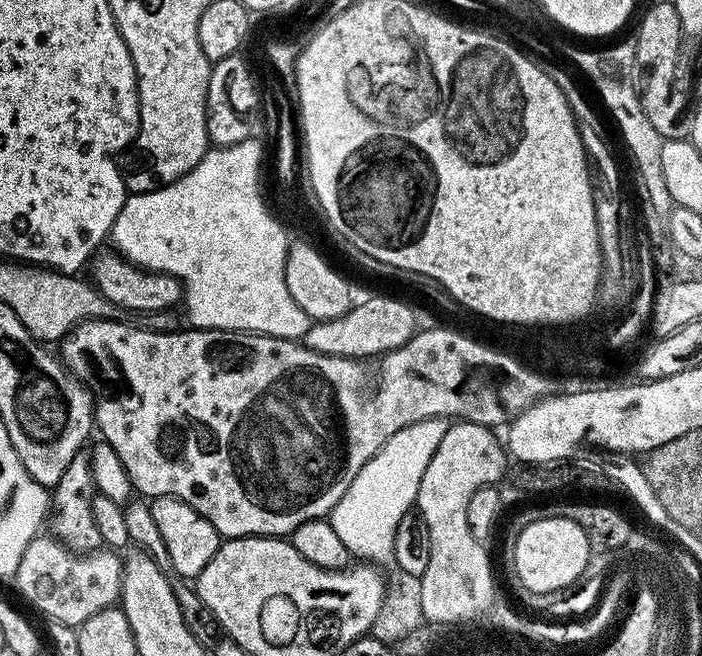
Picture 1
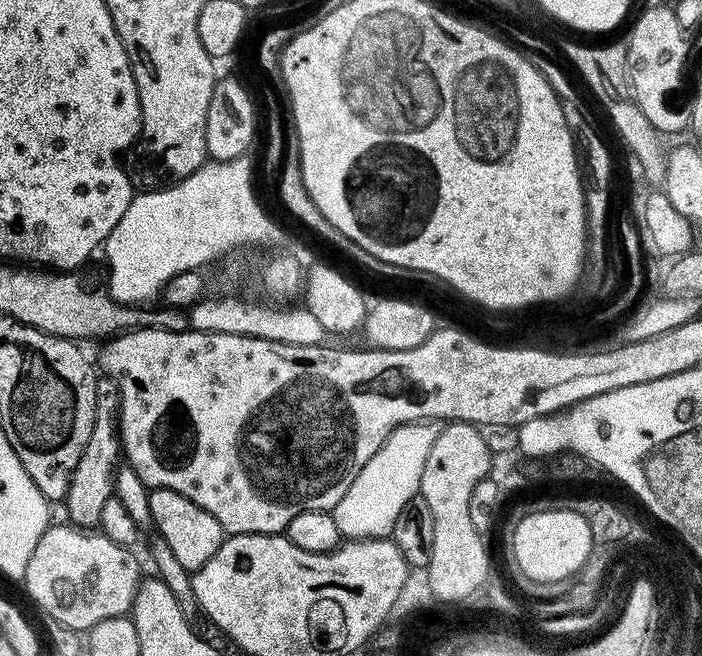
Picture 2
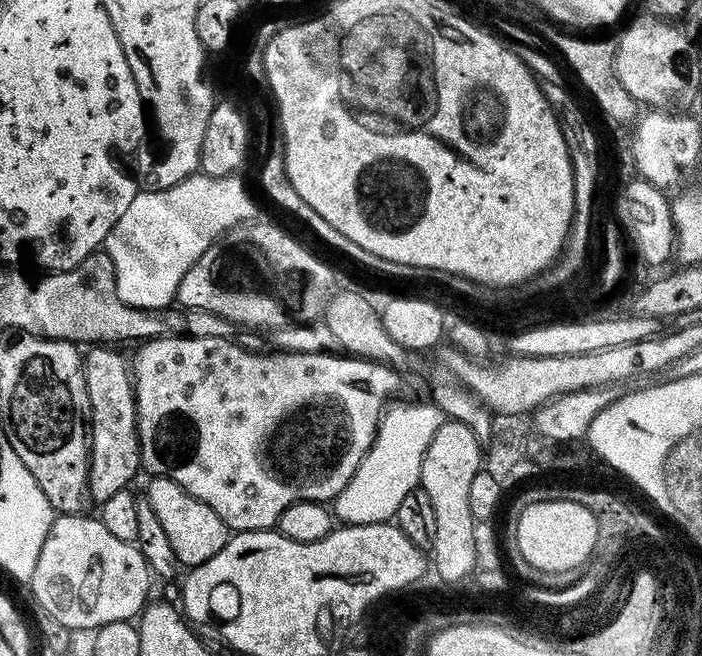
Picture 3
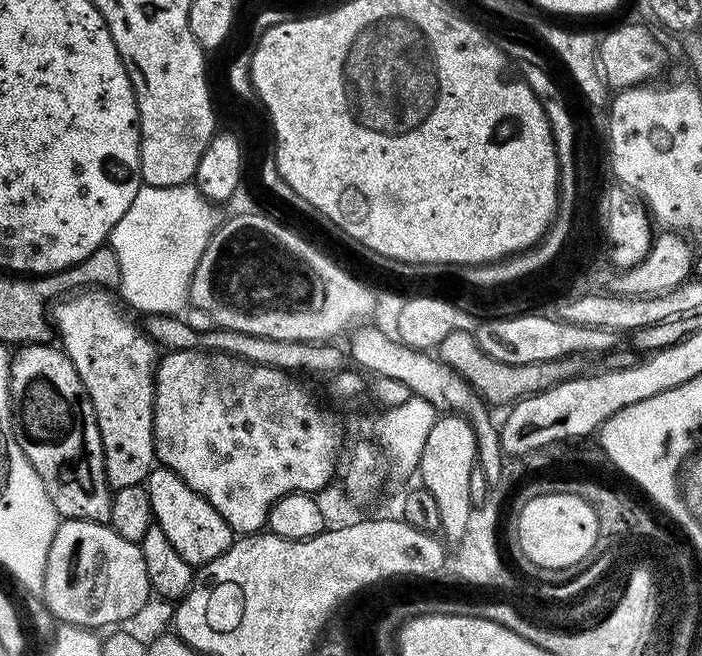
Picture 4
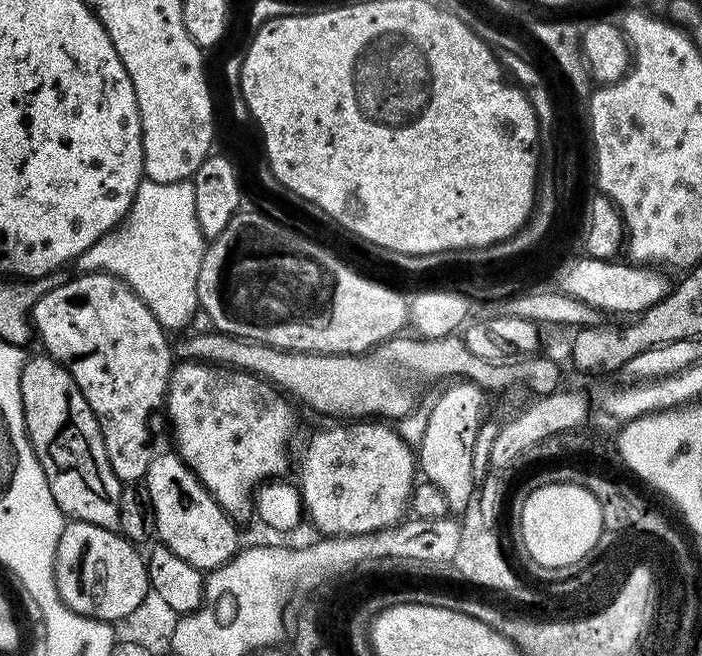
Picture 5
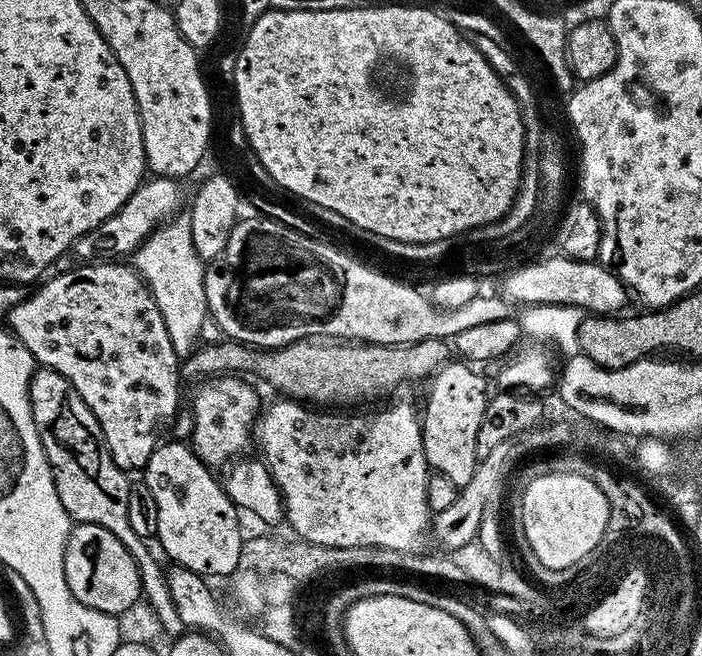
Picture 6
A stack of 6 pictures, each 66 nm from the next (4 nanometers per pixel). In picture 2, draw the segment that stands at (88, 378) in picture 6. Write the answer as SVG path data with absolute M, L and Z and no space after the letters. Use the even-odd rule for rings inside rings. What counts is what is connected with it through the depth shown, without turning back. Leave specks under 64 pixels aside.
M108 378L101 379L96 386L94 430L90 430L90 442L86 442L86 450L82 450L82 458L78 458L78 466L72 475L66 497L69 516L67 519L79 529L95 529L102 518L102 505L106 502L106 498L114 495L116 469L122 460L118 427L119 410L120 398L115 383Z

